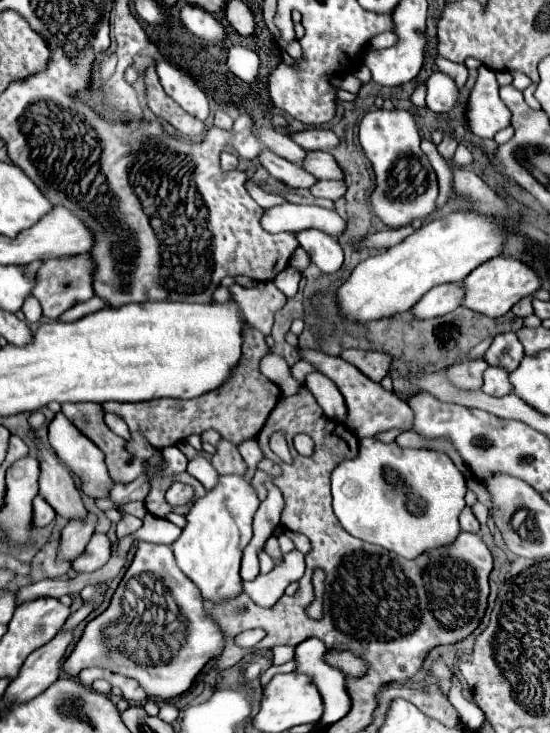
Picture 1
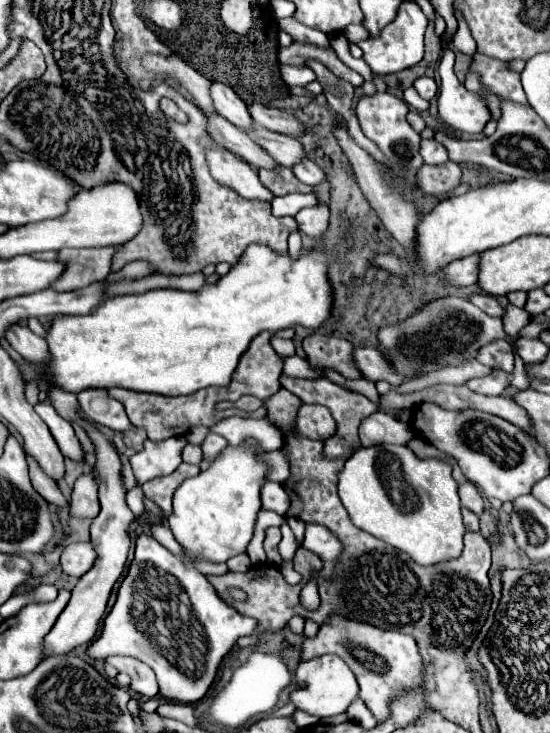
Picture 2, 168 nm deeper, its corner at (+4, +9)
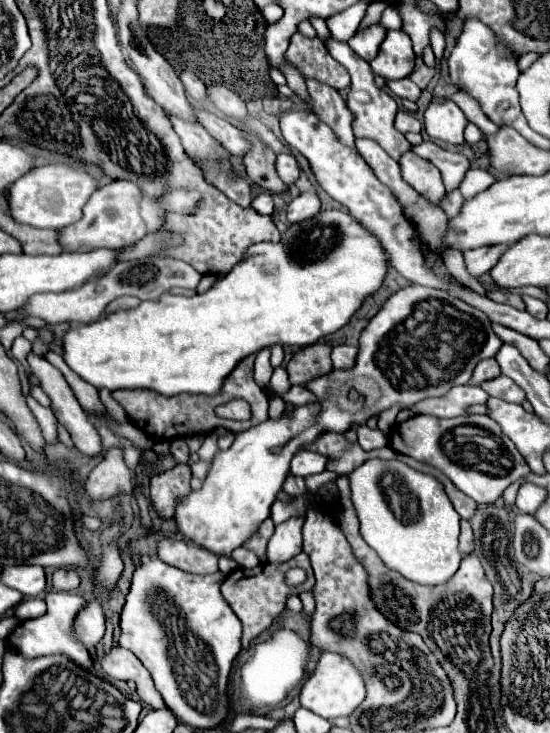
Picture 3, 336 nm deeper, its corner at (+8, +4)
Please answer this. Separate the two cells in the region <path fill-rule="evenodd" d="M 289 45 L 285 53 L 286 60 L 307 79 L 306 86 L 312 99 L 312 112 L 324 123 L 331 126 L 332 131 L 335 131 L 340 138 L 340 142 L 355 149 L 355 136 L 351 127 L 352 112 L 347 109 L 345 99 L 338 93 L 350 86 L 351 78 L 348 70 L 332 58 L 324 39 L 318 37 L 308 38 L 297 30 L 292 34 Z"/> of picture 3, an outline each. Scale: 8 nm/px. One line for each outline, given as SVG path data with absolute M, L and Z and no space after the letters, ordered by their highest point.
M297 30L292 34L289 45L285 53L286 60L299 70L305 79L317 79L337 91L350 86L348 70L332 58L324 39L308 38Z
M308 78L306 86L312 99L312 112L331 126L332 131L335 131L340 138L340 142L355 149L355 136L351 127L352 112L347 109L345 99L341 97L339 91L327 83L312 78Z

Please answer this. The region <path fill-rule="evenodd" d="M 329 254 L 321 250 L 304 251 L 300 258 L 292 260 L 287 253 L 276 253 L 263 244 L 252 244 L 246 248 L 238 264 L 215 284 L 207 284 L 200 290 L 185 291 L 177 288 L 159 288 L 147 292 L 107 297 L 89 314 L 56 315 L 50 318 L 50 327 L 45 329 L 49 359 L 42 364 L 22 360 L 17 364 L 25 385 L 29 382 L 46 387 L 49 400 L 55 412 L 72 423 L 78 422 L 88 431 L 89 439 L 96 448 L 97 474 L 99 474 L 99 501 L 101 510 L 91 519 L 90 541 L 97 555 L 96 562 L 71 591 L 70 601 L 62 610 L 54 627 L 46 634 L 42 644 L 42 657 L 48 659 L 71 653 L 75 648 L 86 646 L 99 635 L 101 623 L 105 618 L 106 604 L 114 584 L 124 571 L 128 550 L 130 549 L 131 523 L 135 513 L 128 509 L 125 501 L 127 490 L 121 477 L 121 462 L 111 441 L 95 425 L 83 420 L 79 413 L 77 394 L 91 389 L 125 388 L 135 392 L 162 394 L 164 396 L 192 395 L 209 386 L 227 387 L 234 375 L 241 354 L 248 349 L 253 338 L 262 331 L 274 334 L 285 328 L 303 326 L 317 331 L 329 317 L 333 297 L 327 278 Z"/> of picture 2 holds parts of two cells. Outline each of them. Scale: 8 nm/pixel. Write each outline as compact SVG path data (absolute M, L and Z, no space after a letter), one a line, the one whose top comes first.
M252 244L249 248L246 248L244 254L240 257L240 261L230 269L230 272L222 276L215 284L206 283L200 290L185 291L177 290L177 288L159 288L147 290L147 292L139 294L107 297L89 314L56 315L56 317L50 318L50 327L45 329L45 340L48 346L49 359L42 364L33 364L33 362L28 362L28 360L22 360L20 364L17 364L17 368L19 368L20 376L24 379L25 385L32 382L39 384L41 387L46 387L48 390L50 388L59 388L60 390L76 395L84 390L112 389L118 387L135 392L162 394L164 396L174 397L192 395L194 392L209 386L227 387L239 364L241 354L248 349L248 345L250 345L250 342L252 342L258 333L269 331L274 334L285 328L297 326L303 326L305 329L317 331L317 328L327 320L333 302L332 288L327 278L328 258L329 254L325 251L313 249L311 251L303 250L300 258L292 260L287 253L276 253L270 247L263 244Z
M50 388L49 400L53 404L55 412L72 423L78 422L88 431L89 439L96 448L96 464L97 474L99 474L99 501L101 510L94 519L91 519L91 527L89 531L90 541L97 555L96 562L86 574L81 576L78 584L71 591L70 601L64 610L62 610L54 627L46 634L42 644L42 657L48 659L52 656L60 656L71 653L75 648L86 646L95 640L99 635L101 623L105 618L106 604L110 592L112 592L114 584L124 571L128 550L130 549L131 535L129 535L131 523L135 521L135 513L128 509L125 501L127 490L124 488L123 479L121 477L121 462L117 455L117 450L111 441L95 425L90 425L83 420L83 416L79 413L79 404L77 395L74 393L60 390L59 388Z

